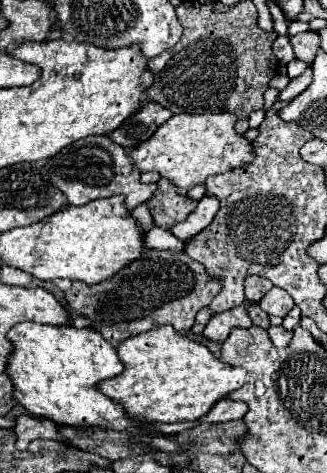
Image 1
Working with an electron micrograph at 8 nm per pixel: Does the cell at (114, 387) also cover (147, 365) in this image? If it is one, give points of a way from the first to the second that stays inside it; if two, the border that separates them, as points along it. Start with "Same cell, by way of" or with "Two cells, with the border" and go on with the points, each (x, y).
Same cell, by way of (127, 377)

